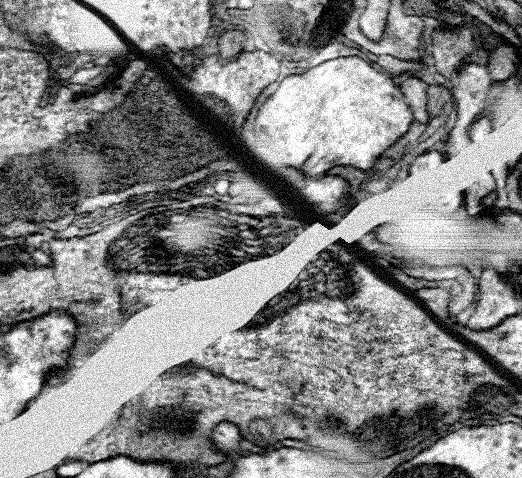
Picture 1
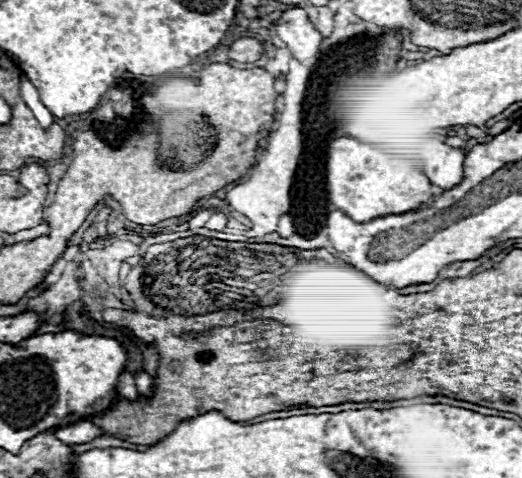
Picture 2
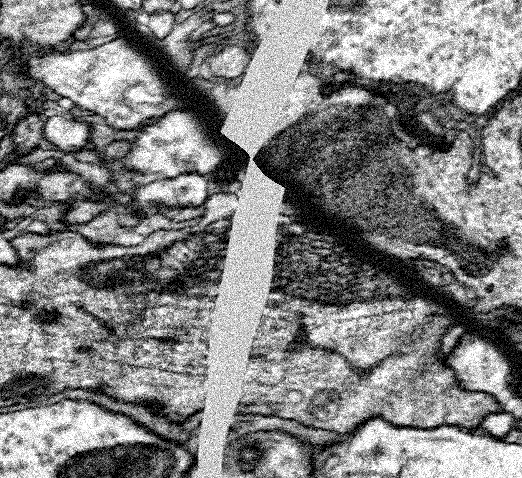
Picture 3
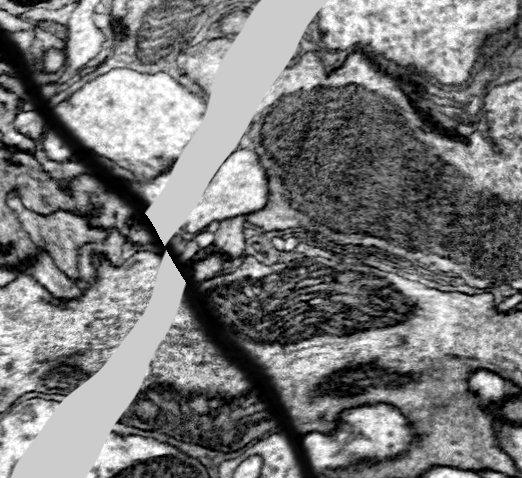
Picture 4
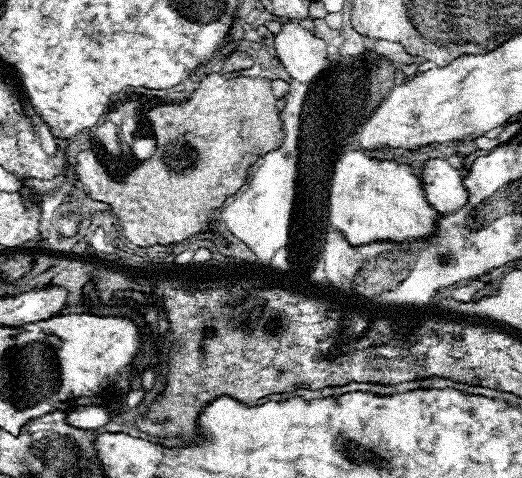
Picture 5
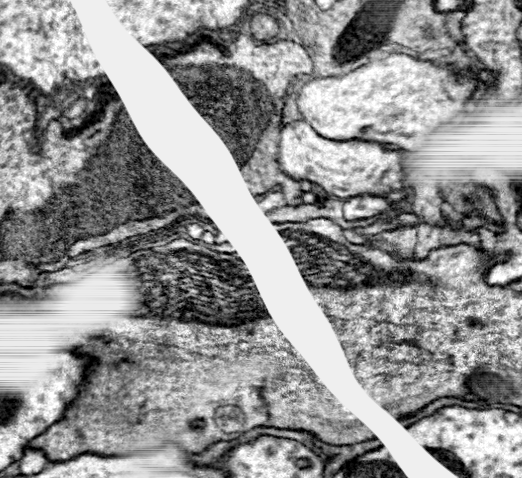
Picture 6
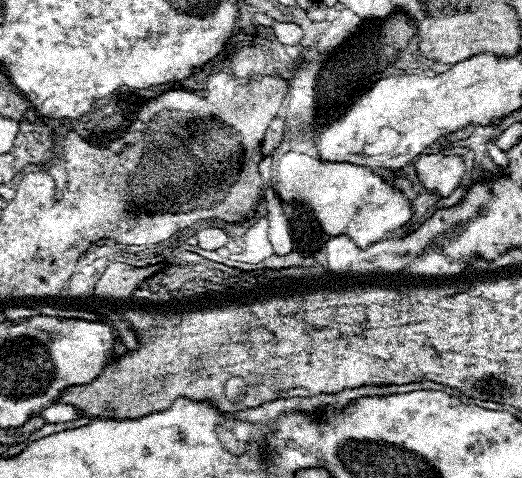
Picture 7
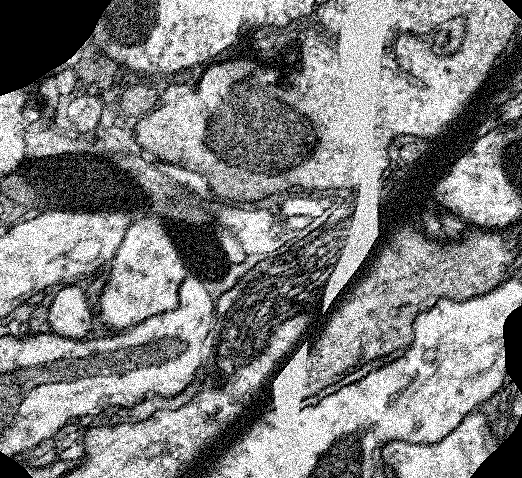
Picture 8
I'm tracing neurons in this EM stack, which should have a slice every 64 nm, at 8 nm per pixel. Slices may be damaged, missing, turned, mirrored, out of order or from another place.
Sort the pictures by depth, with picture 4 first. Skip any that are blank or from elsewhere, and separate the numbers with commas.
4, 1, 6, 3, 7, 8, 2, 5

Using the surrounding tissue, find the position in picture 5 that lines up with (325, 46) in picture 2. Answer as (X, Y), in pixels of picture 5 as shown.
(323, 60)

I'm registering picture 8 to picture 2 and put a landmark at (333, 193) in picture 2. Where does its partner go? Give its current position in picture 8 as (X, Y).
(174, 264)

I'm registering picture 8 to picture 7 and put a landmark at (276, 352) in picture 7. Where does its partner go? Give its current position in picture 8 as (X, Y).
(342, 333)

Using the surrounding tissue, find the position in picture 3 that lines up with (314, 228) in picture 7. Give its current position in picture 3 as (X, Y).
(219, 162)

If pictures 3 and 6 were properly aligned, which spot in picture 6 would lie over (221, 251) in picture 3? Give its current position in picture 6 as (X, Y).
(320, 260)

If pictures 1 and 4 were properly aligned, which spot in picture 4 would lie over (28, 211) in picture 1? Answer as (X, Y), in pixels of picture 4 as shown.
(510, 269)

